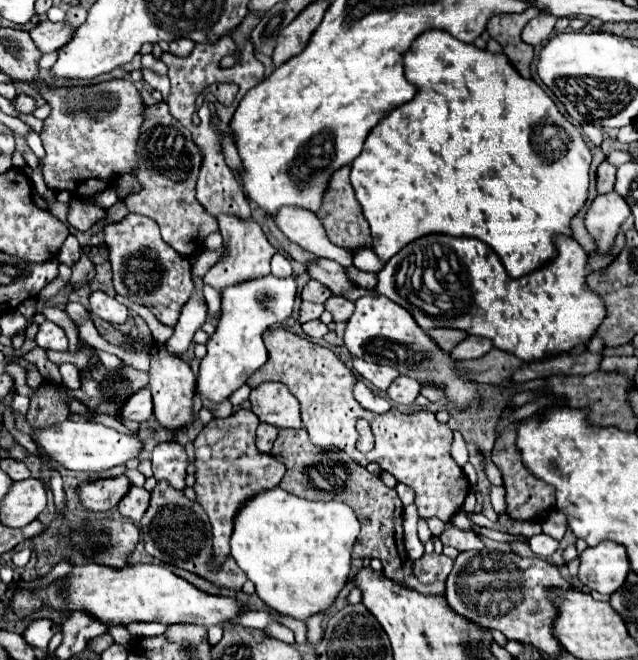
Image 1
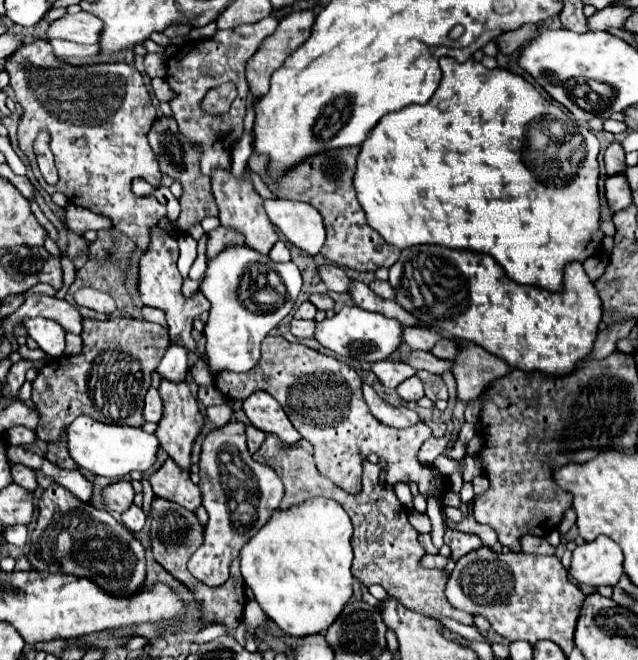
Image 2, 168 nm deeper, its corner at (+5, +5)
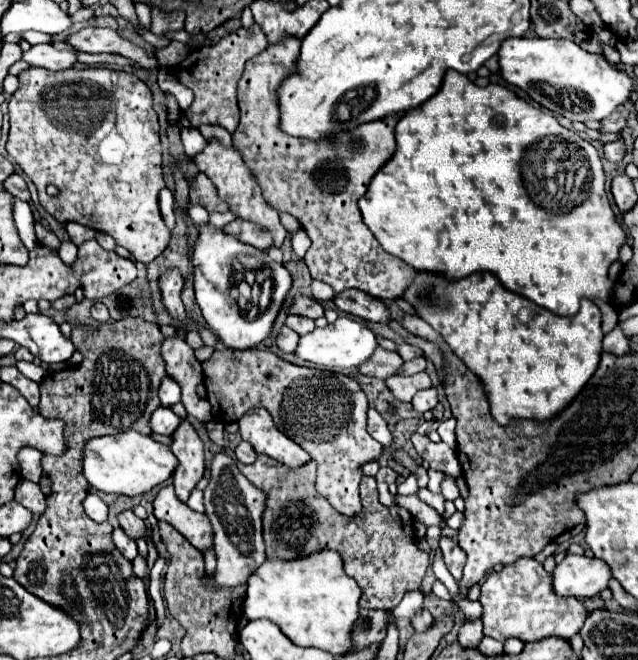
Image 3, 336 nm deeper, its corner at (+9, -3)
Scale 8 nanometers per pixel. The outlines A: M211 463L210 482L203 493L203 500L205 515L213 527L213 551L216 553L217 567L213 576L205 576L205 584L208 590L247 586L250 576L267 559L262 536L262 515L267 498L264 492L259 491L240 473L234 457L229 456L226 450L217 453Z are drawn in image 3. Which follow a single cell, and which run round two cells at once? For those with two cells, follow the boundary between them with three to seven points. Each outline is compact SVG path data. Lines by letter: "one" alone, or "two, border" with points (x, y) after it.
A: one

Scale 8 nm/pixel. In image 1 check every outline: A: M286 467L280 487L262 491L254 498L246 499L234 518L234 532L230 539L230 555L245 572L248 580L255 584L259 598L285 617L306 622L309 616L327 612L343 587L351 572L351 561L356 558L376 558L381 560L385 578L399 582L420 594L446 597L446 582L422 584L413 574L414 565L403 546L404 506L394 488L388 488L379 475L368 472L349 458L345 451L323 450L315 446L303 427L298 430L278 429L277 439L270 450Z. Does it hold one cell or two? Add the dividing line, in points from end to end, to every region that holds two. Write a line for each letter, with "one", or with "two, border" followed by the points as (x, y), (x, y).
A: two, border (279, 487), (309, 500), (346, 503), (359, 523), (358, 536), (351, 549), (352, 558)

